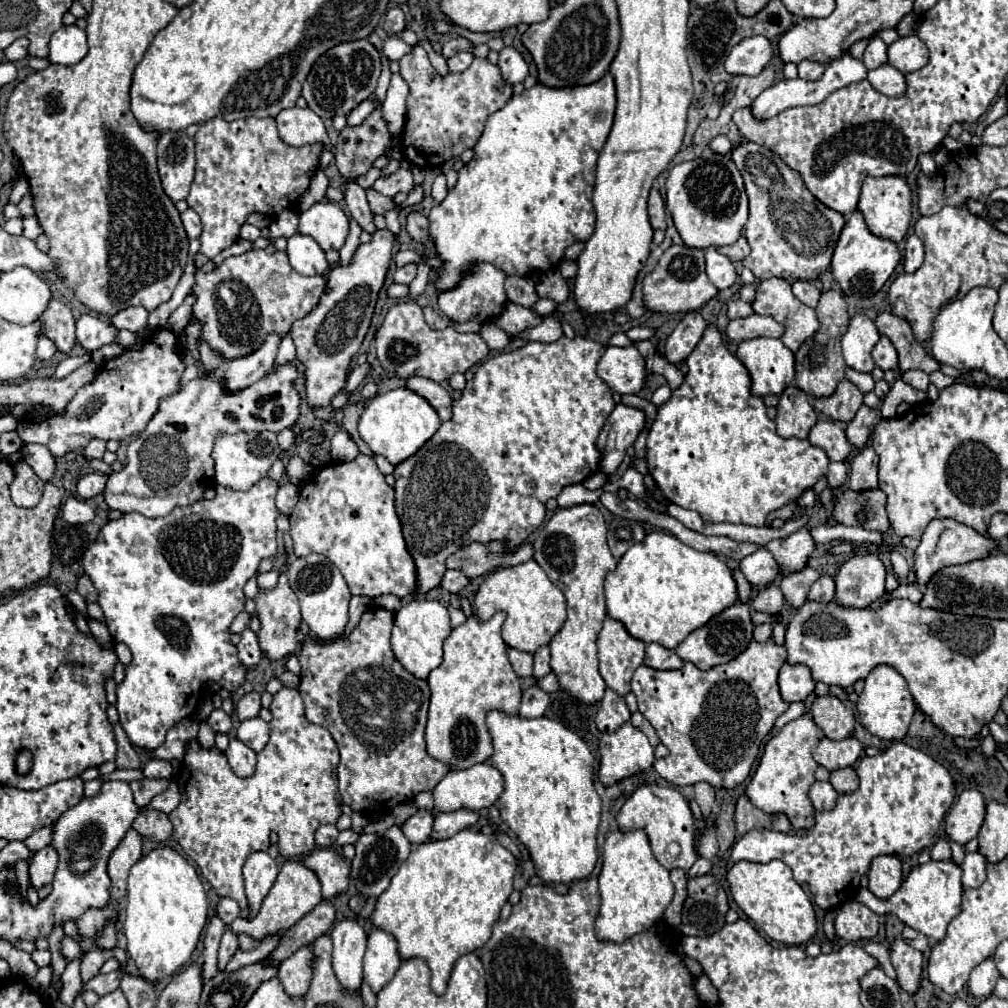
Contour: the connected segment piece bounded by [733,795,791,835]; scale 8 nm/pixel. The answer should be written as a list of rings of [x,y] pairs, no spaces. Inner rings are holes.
[[[745,795],[739,797],[733,819],[739,835],[745,835],[751,829],[773,829],[781,833],[789,833],[791,829],[791,823],[785,815],[767,815],[755,805],[751,805],[751,801]]]

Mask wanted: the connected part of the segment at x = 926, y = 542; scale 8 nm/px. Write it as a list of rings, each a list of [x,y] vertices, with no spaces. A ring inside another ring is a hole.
[[[937,519],[931,521],[931,525],[927,525],[919,547],[915,549],[915,575],[917,575],[917,583],[925,585],[931,575],[935,571],[939,571],[941,567],[949,567],[949,565],[965,565],[971,563],[975,559],[985,559],[991,549],[995,549],[997,543],[991,537],[985,537],[981,533],[977,533],[975,529],[955,521],[955,519]]]

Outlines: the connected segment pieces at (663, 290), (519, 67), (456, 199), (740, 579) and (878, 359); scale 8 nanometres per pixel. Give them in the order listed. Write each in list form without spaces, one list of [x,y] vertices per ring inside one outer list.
[[[669,247],[657,267],[645,275],[643,279],[643,303],[651,313],[687,313],[693,309],[701,309],[711,297],[717,295],[715,285],[711,285],[705,265],[703,265],[703,251],[691,247]]]
[[[503,47],[499,51],[499,61],[497,61],[497,67],[503,75],[503,79],[509,83],[509,85],[515,85],[515,83],[521,83],[529,69],[527,69],[527,63],[523,61],[523,57],[513,49],[513,47]]]
[[[607,73],[599,83],[593,85],[585,85],[585,87],[573,87],[573,89],[547,89],[545,85],[537,83],[531,89],[525,89],[521,95],[515,95],[507,101],[505,107],[501,107],[499,111],[491,113],[485,129],[477,141],[475,149],[475,157],[465,163],[459,169],[459,179],[457,185],[447,193],[447,197],[437,203],[431,213],[429,213],[429,235],[433,239],[433,253],[435,257],[443,263],[441,267],[435,269],[435,277],[433,277],[433,285],[437,291],[449,291],[455,289],[459,285],[459,281],[469,273],[469,269],[477,263],[491,263],[497,269],[503,269],[507,275],[529,275],[533,271],[547,271],[559,265],[559,259],[563,259],[565,249],[575,243],[575,241],[587,241],[595,229],[595,209],[591,205],[591,195],[593,195],[593,185],[595,185],[595,163],[597,157],[607,141],[607,135],[611,131],[613,125],[613,115],[615,115],[615,87],[613,87],[613,77],[611,73]]]
[[[737,567],[733,569],[733,579],[737,583],[737,593],[739,593],[741,601],[747,601],[749,599],[749,593],[751,593],[751,585],[747,583],[747,579],[743,577],[743,573]]]
[[[881,337],[877,341],[877,345],[873,347],[873,359],[875,359],[875,365],[881,367],[883,371],[887,369],[897,369],[897,353],[895,353],[895,347],[891,345],[891,341],[887,337]]]

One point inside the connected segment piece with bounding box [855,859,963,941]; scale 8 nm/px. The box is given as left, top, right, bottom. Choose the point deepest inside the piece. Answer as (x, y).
(930, 897)

